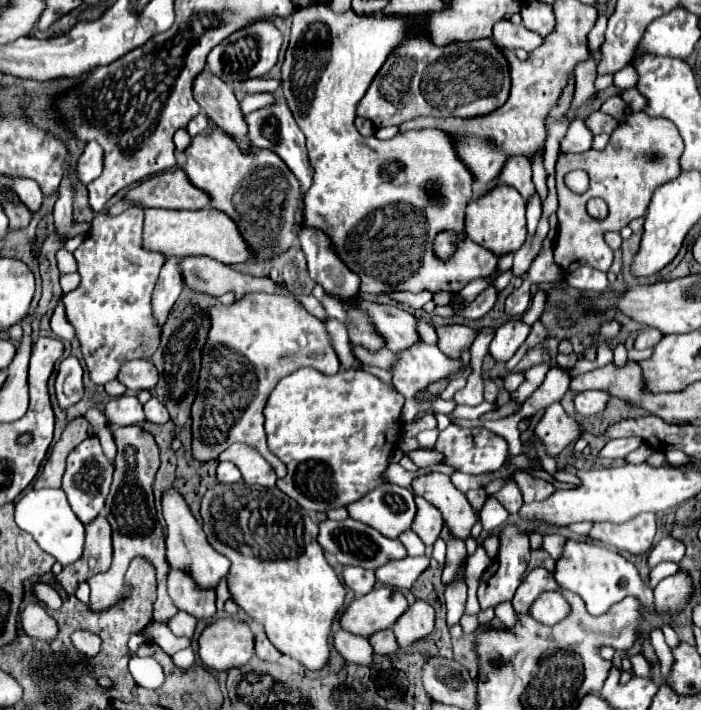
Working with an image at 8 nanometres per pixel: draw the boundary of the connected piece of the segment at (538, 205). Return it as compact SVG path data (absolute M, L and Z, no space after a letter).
M534 193L528 201L526 201L526 219L528 219L528 235L532 237L532 233L536 231L536 225L540 221L540 215L542 215L542 201L540 201L540 195Z

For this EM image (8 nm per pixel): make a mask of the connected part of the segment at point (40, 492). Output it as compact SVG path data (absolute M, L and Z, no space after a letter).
M30 489L16 503L16 525L30 533L34 541L62 565L70 565L82 555L84 525L68 505L66 493L60 489Z

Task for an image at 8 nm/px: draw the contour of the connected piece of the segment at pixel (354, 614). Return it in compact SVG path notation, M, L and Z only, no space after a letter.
M374 587L368 595L356 597L342 613L340 627L360 637L390 627L408 607L406 597L392 587Z

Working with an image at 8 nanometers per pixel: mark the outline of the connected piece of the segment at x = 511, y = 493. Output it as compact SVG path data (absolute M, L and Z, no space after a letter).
M508 481L496 495L494 495L512 515L520 511L522 507L522 495L520 495L520 489L514 485L514 481Z

